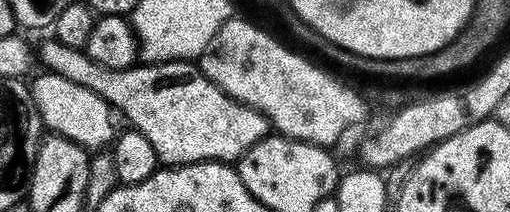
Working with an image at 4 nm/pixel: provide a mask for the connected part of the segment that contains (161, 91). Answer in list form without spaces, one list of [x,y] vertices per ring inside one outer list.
[[[48,37],[40,43],[40,51],[38,47],[38,63],[40,63],[45,72],[57,75],[58,77],[66,77],[66,81],[74,81],[74,85],[82,85],[85,89],[90,89],[90,93],[98,93],[107,101],[109,107],[120,111],[129,119],[131,126],[138,133],[142,133],[142,137],[146,137],[146,141],[150,141],[150,145],[154,145],[154,153],[159,157],[161,164],[179,165],[182,163],[227,163],[235,164],[252,146],[260,139],[265,139],[270,134],[270,124],[266,116],[261,111],[255,111],[253,107],[248,107],[244,103],[240,103],[237,99],[231,99],[229,95],[218,85],[214,85],[211,81],[200,72],[199,66],[192,61],[177,61],[174,63],[144,63],[134,67],[127,67],[119,71],[118,69],[106,69],[102,65],[98,65],[98,61],[94,61],[88,56],[87,51],[78,49],[70,49],[70,45],[62,45],[62,41],[58,41],[55,37]]]

